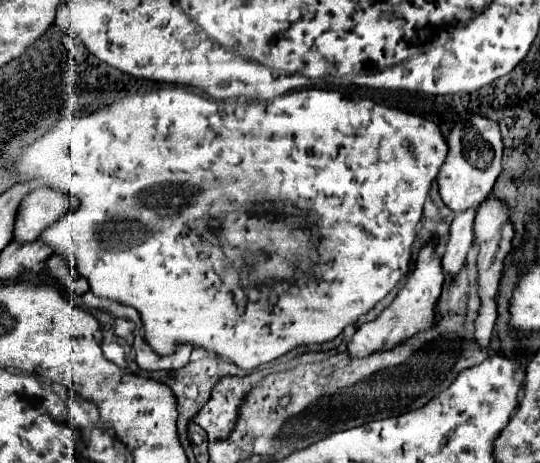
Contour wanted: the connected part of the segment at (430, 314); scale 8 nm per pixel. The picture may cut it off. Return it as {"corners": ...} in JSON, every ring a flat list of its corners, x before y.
{"corners":[[429,242,423,246,409,282,401,288,397,298,373,322,365,322,357,328,351,342,347,344,347,352,355,358,365,358,375,352,391,350,397,344,403,344,405,340,413,338,417,332,425,332,433,328,433,324,437,324,437,302,441,296,443,280,445,276,441,268,441,258,437,256,437,246,435,242]]}

